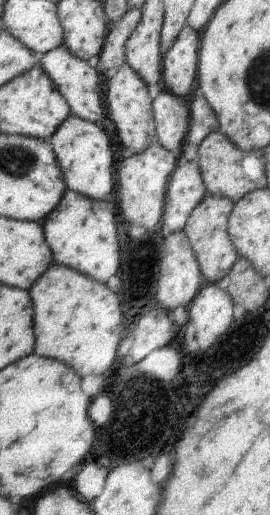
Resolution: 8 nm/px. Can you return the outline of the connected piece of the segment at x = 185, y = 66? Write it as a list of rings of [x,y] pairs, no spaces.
[[[187,24],[177,38],[177,42],[165,56],[163,87],[172,91],[175,95],[187,99],[188,94],[192,92],[194,82],[196,82],[198,58],[201,58],[201,54],[198,54],[200,35],[200,31],[194,30]]]

